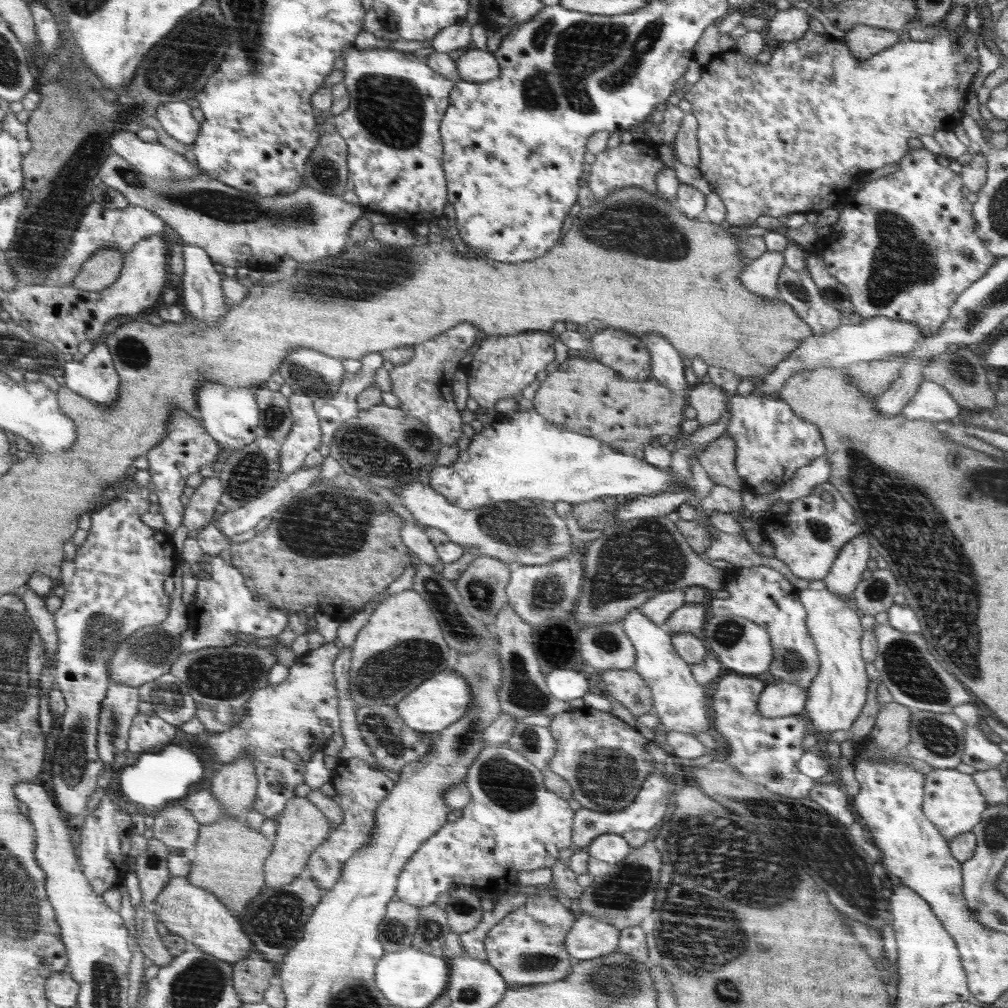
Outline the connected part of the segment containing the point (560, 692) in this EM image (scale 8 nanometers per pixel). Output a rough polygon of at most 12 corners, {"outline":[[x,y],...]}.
{"outline":[[553,670],[545,684],[558,700],[569,702],[588,692],[588,676]]}

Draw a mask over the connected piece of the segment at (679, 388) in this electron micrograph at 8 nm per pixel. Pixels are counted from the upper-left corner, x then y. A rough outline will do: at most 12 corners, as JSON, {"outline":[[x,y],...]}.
{"outline":[[658,334],[639,338],[652,355],[652,376],[686,395],[677,347]]}

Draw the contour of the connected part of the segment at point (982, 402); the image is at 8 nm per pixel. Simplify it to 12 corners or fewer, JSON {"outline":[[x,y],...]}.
{"outline":[[948,348],[922,367],[965,411],[994,408],[984,360]]}

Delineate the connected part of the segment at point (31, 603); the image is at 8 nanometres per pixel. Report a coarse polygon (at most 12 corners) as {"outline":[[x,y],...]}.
{"outline":[[24,587],[19,597],[44,638],[46,656],[55,657],[57,628],[45,598]]}

